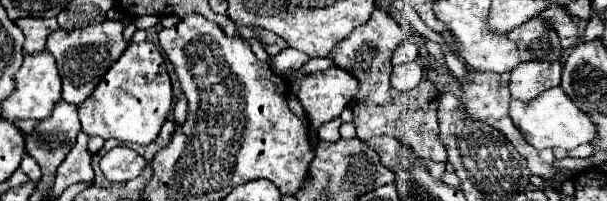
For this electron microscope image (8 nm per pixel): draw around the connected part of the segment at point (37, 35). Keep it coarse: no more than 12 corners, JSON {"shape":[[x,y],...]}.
{"shape":[[19,18],[25,54],[43,52],[55,18]]}

